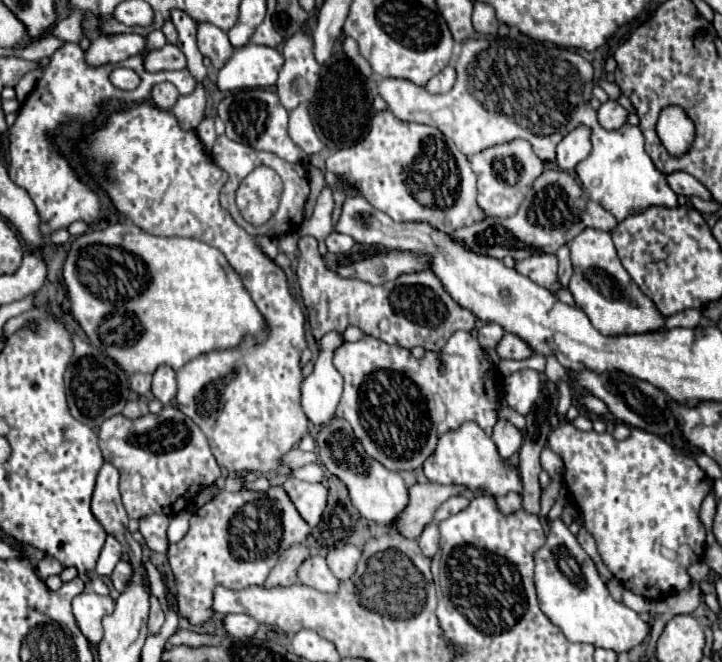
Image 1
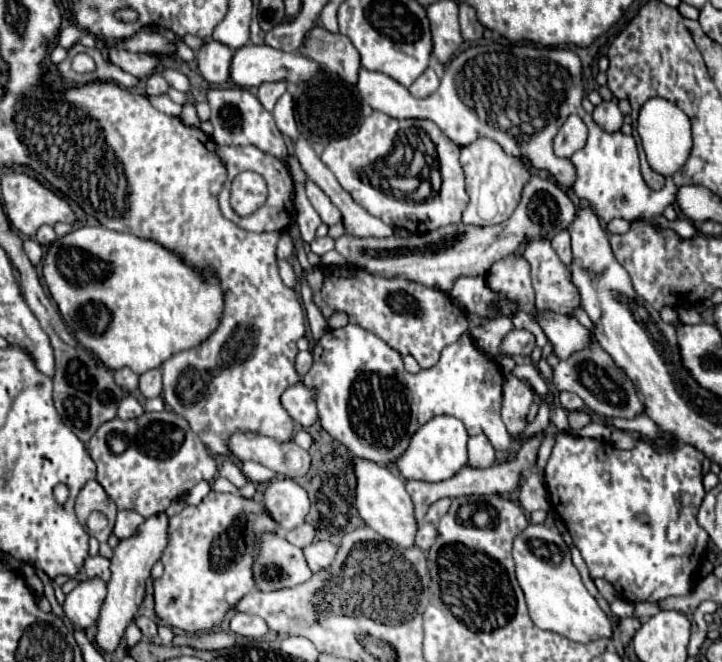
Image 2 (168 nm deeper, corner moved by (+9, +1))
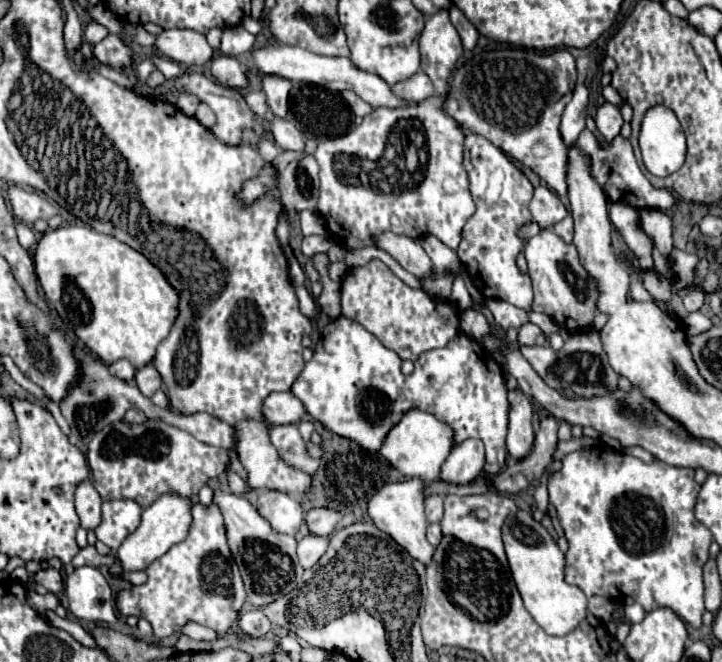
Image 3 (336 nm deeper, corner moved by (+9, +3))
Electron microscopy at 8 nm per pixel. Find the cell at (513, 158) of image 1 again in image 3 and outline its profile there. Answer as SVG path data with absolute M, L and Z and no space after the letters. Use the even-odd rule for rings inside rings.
M465 133L463 165L467 171L471 195L477 211L469 217L461 233L461 245L457 249L473 285L483 297L503 299L519 309L531 311L533 287L527 273L517 267L517 257L523 251L523 243L517 237L517 229L531 221L529 201L533 195L531 181L521 169L497 149L489 139L477 133Z

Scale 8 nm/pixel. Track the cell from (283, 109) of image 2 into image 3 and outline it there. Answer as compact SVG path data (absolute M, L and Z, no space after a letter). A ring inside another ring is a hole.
M263 75L263 91L267 93L267 105L275 117L287 117L287 99L291 83L281 77Z

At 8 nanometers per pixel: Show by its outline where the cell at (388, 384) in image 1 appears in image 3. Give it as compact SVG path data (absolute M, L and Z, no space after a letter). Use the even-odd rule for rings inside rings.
M339 317L331 321L321 331L321 341L315 347L313 359L305 363L303 373L291 387L293 395L299 397L307 409L307 413L319 421L325 429L331 433L337 433L341 437L349 437L351 441L357 441L363 449L369 449L371 453L379 453L381 445L385 443L385 437L389 435L389 429L397 425L397 421L411 409L421 409L437 419L449 423L455 431L455 443L461 443L469 437L479 437L485 443L485 473L493 475L503 469L507 459L507 447L505 447L505 435L507 435L507 387L505 387L505 375L501 365L493 359L493 355L475 339L467 337L465 333L455 335L447 347L425 351L415 361L415 371L411 375L401 373L401 359L395 351L381 345L377 337L373 337L363 325L359 325L353 319Z

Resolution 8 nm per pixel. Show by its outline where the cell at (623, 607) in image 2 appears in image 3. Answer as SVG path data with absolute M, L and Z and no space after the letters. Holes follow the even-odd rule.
M637 603L623 607L623 613L625 613L625 619L627 619L629 623L639 623L639 621L645 617L645 611L643 611L641 605L637 605Z

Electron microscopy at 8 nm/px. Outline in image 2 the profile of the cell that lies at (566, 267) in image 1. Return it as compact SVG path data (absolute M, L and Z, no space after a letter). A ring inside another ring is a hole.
M565 229L565 231L559 231L553 239L551 239L551 245L553 245L553 249L557 251L557 255L561 257L561 261L565 263L565 265L569 265L571 263L571 239L569 239L569 231Z

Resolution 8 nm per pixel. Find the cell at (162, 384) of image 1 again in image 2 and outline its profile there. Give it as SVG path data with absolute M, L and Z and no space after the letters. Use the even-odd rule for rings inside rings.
M151 369L151 371L145 371L141 377L139 377L139 389L143 393L143 397L159 397L161 395L161 369Z

